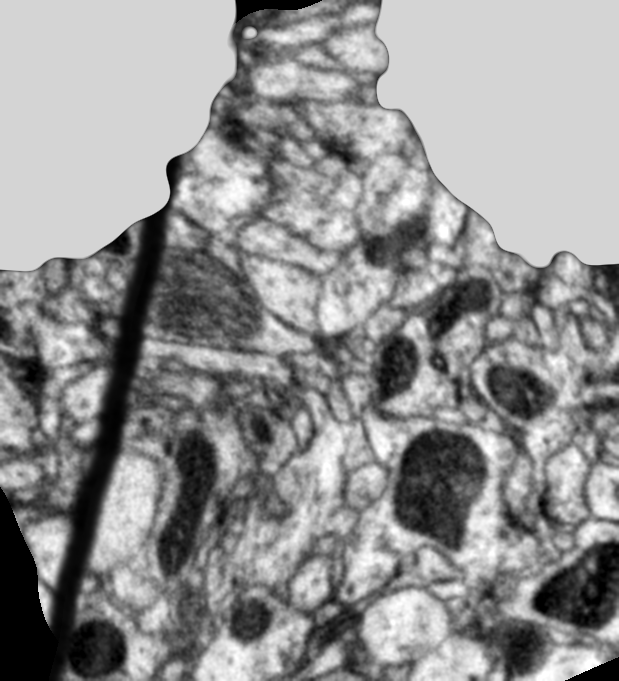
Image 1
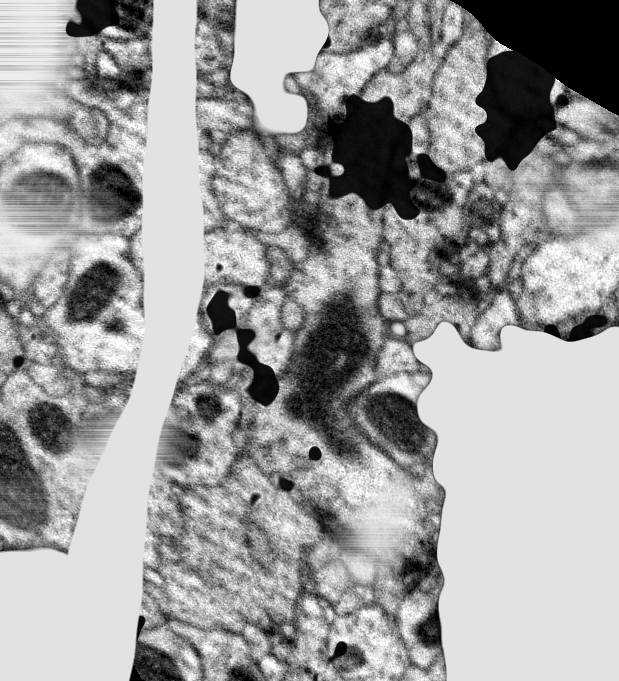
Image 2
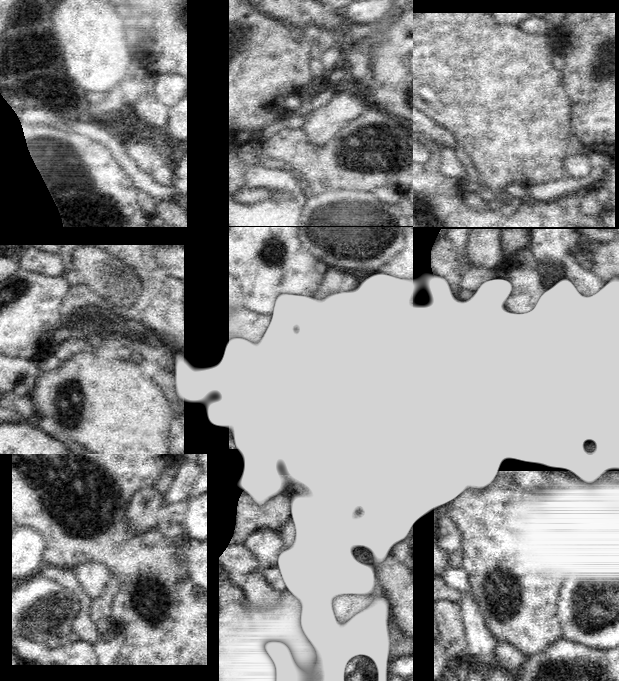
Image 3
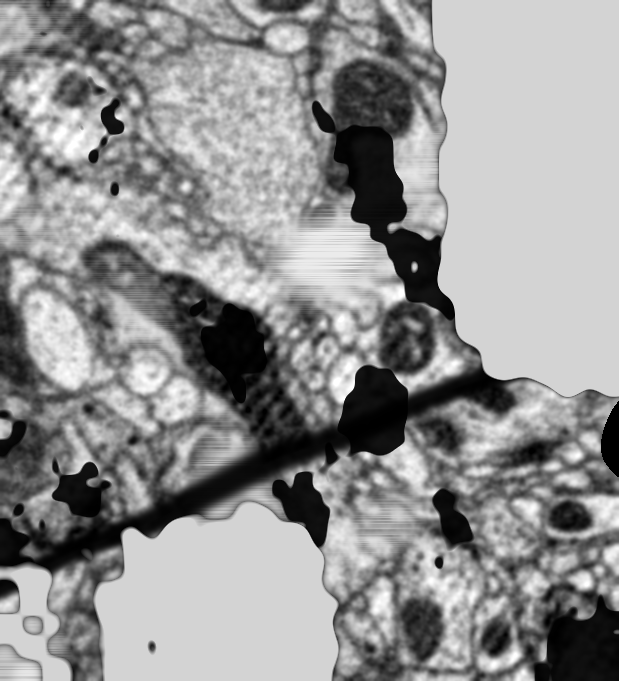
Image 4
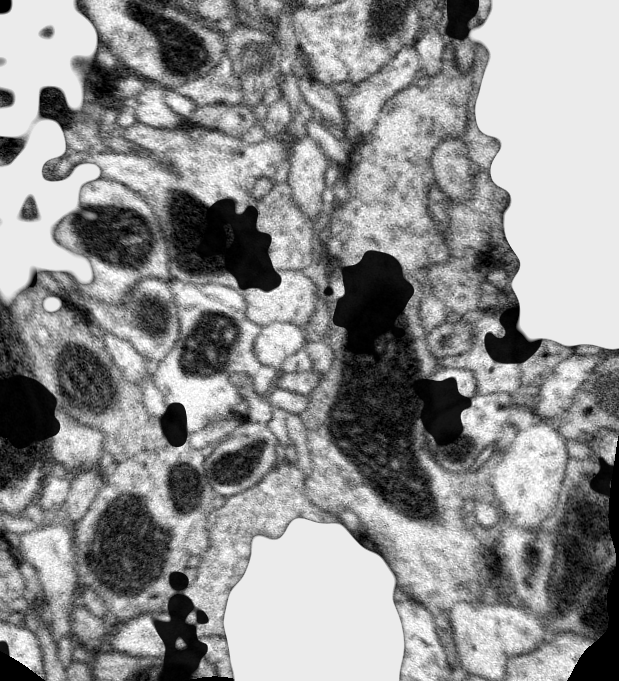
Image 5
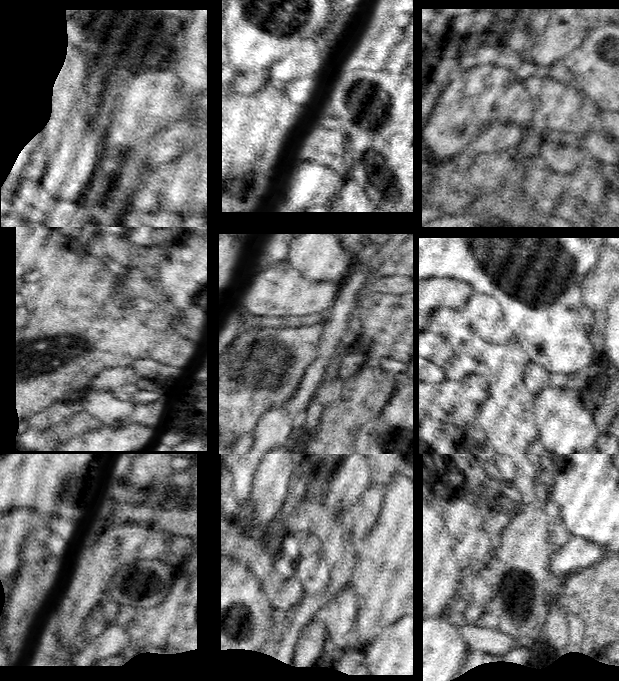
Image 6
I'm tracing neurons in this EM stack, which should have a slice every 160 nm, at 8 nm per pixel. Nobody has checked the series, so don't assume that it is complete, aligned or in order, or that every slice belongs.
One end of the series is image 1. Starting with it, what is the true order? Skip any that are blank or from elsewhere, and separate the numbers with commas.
1, 6, 2, 5, 4, 3

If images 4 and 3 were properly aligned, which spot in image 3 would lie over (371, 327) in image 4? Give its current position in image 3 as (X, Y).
(242, 244)

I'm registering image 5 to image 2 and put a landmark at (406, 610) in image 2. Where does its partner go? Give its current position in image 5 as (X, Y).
(455, 612)

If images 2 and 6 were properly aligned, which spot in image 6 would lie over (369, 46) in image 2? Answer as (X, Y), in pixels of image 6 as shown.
(276, 547)

